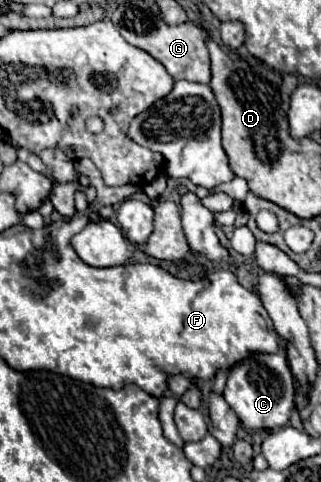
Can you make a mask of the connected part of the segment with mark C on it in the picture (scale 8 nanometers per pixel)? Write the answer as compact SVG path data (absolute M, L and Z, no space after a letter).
M251 353L229 369L223 389L227 405L247 429L279 429L289 421L293 405L293 381L283 353Z

